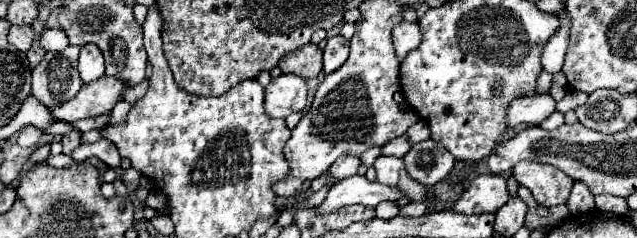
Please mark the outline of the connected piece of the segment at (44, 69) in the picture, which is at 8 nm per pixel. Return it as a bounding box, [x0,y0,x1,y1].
[33,47,83,107]

